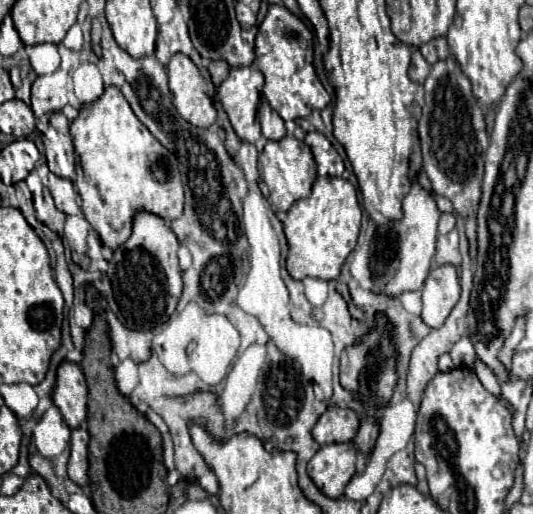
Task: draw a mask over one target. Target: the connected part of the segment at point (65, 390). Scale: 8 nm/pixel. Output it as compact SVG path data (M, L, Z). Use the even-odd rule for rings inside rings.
M67 360L59 364L53 402L61 410L63 420L71 428L81 426L87 414L87 384L79 364L73 364Z

